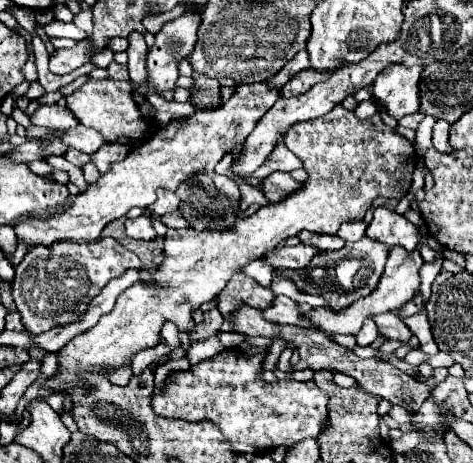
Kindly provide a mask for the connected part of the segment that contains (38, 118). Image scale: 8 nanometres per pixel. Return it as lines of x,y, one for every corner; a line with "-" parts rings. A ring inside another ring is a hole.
60,105
38,107
36,113
30,117
30,123
38,127
48,127
48,129
72,129
74,125
78,125
72,111

